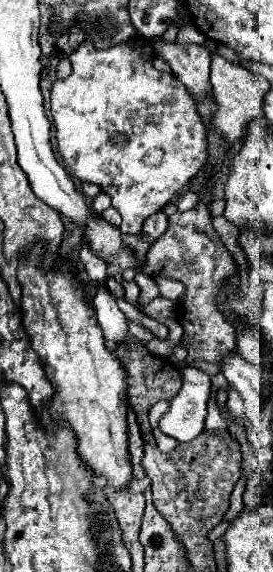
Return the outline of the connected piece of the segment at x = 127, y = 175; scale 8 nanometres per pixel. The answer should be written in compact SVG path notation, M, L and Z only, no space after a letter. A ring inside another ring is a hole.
M133 37L123 45L115 45L105 51L97 51L91 43L83 41L69 55L73 73L65 81L57 79L51 91L51 115L61 159L79 181L99 181L95 185L99 185L113 199L113 207L123 217L119 227L121 233L141 233L143 221L161 211L173 195L185 189L207 159L205 125L195 111L195 101L177 77L161 73L153 67L153 57L153 43L145 37ZM119 131L129 137L125 145L111 143L111 137Z

